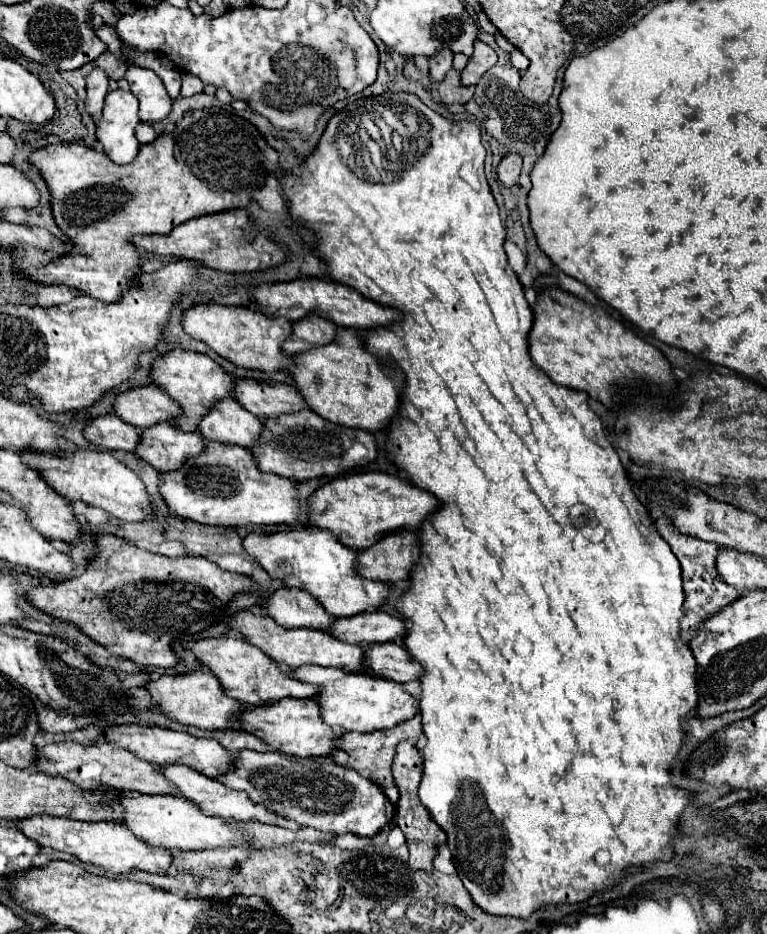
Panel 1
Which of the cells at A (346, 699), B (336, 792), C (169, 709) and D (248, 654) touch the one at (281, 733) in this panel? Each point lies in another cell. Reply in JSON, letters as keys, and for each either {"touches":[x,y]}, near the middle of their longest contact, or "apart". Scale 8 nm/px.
{"A":{"touches":[322,718]},"B":{"touches":[295,757]},"C":{"touches":[239,716]},"D":{"touches":[278,699]}}

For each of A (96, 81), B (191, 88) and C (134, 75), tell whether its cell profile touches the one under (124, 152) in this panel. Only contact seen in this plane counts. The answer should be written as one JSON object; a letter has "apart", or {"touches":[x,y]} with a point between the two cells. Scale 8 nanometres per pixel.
{"A":{"touches":[102,107]},"B":"apart","C":{"touches":[137,104]}}

